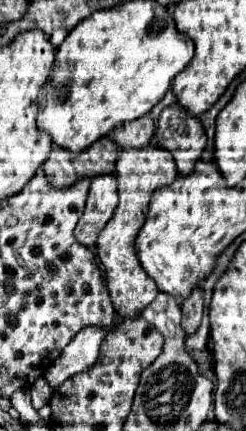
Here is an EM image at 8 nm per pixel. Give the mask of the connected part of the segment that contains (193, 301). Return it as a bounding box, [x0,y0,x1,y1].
[182,288,202,336]

